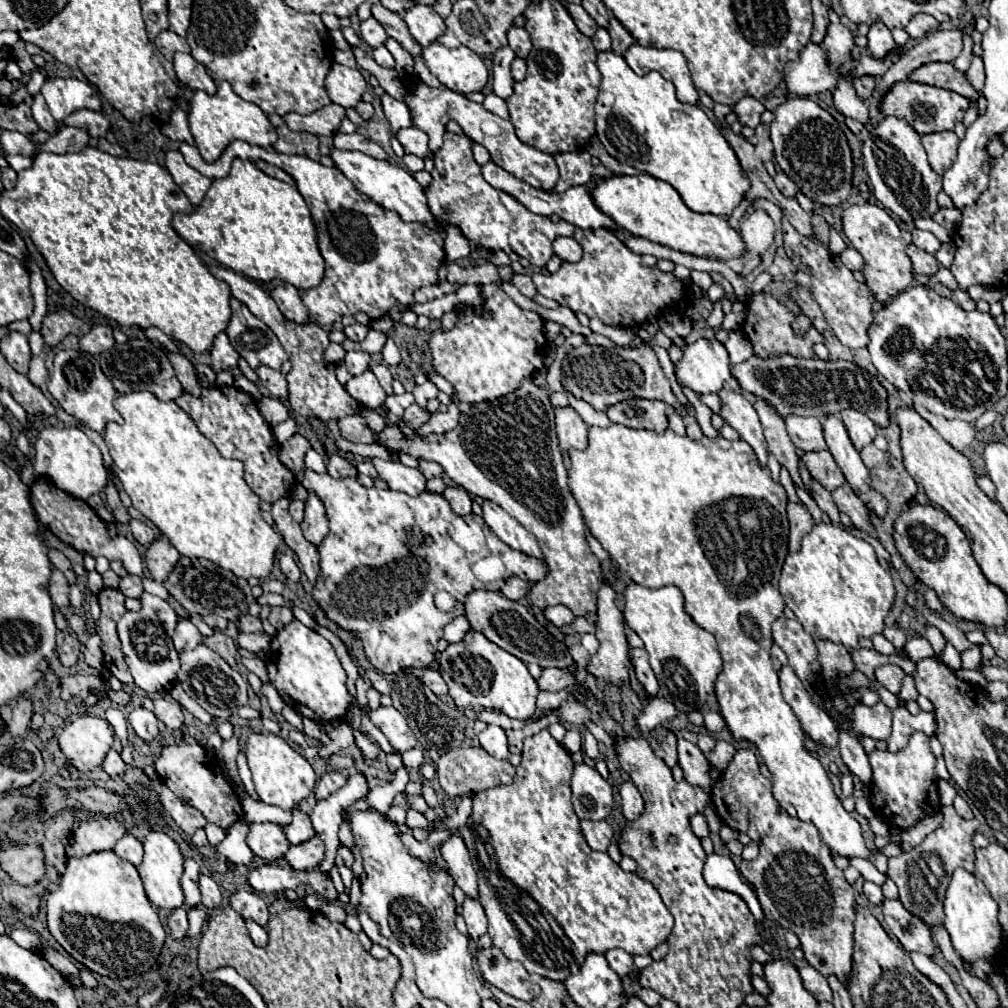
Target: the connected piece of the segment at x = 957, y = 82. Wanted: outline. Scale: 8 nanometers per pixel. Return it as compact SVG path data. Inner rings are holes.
M926 63L910 73L910 81L920 81L936 87L956 91L968 99L978 99L980 93L970 85L966 73L958 71L952 63Z

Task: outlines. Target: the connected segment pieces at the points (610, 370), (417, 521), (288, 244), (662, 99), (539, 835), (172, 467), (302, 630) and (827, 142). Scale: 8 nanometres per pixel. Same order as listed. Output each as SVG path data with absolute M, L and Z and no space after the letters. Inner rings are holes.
M584 343L566 355L562 363L562 385L574 397L588 401L594 409L600 409L600 411L606 411L608 405L614 405L616 401L624 401L628 397L644 397L644 399L664 401L676 407L680 415L694 417L692 409L682 409L676 405L676 397L670 389L670 383L664 377L658 357L650 345L642 349L622 349L622 347L602 349L602 347L592 347Z
M306 469L302 485L316 491L326 505L330 521L330 531L318 545L320 581L314 585L312 595L332 621L342 629L354 631L362 639L368 661L382 673L398 673L404 667L430 667L444 625L454 617L464 615L464 599L468 593L476 590L499 592L505 578L514 575L532 583L538 583L548 575L548 565L542 559L502 543L478 515L470 513L462 519L438 493L424 491L410 497L392 489L364 487L350 477L334 479L328 473L314 473L310 469ZM438 591L448 591L456 597L458 603L452 613L442 613L434 605L434 595Z
M234 159L228 177L214 179L206 199L196 207L192 213L176 213L172 221L174 231L198 251L206 253L210 259L218 261L220 265L242 273L248 279L268 283L272 279L282 279L298 289L310 289L320 285L324 275L324 259L320 257L316 245L316 231L310 217L310 209L304 203L302 195L294 185L282 183L274 177L262 173L252 161L248 159Z
M600 51L596 65L602 73L602 85L596 101L596 135L606 151L620 163L626 163L630 167L636 167L638 171L670 183L692 211L728 217L740 203L740 193L748 189L748 181L744 181L740 163L736 161L736 155L732 153L720 129L706 117L706 113L698 105L680 103L676 99L674 85L666 81L658 71L640 77L628 67L622 55L616 55L612 51Z
M542 729L540 733L536 733L524 741L522 763L516 767L518 773L510 785L498 785L498 787L484 789L484 791L472 795L472 813L466 821L466 825L460 829L460 837L464 839L464 843L470 851L470 857L472 857L472 865L476 867L476 873L478 873L478 893L480 893L478 901L482 903L482 907L488 915L488 935L492 937L494 947L498 947L508 959L520 961L528 973L538 973L538 975L554 979L554 981L564 981L568 975L576 973L588 953L604 955L606 951L620 947L620 949L628 951L630 955L648 955L654 947L658 947L662 941L668 939L672 925L674 925L674 917L670 915L670 911L666 909L666 905L660 899L660 893L654 889L654 885L650 881L640 879L636 873L624 871L618 863L614 863L610 859L608 853L592 851L588 847L588 843L584 841L584 837L580 833L580 825L578 825L580 819L576 817L572 803L570 803L572 769L574 769L574 763L570 759L570 753L548 733L548 729Z
M134 391L128 395L118 395L114 407L124 417L124 425L108 423L104 429L104 441L108 433L114 473L132 499L132 507L156 523L184 557L210 559L222 569L228 569L244 579L268 577L282 535L262 519L260 497L246 485L242 461L224 459L216 445L198 431L190 415L174 401L164 403L148 391Z
M298 619L282 627L270 641L270 649L266 651L266 667L270 683L276 687L284 703L302 717L308 717L316 723L346 719L346 713L352 705L352 697L346 687L348 675L330 641L318 631L308 629Z
M790 97L774 111L770 139L778 167L814 205L842 205L852 193L852 151L838 121L808 97Z

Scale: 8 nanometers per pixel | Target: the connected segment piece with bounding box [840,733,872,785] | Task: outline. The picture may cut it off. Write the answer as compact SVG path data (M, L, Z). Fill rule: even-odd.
M840 733L840 753L848 769L864 783L870 785L872 781L872 769L870 761L860 745L860 737L848 737L848 733Z

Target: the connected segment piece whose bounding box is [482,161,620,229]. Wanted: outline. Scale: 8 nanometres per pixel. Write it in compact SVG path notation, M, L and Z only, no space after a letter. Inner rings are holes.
M488 161L484 167L482 167L482 173L484 173L484 179L494 187L494 189L500 189L508 195L512 195L514 199L518 199L528 211L536 213L536 215L544 215L544 217L550 217L550 215L558 215L560 219L580 227L580 229L598 229L598 227L604 227L604 229L620 229L608 215L604 215L592 201L590 197L590 189L588 187L570 187L566 193L546 193L542 189L534 189L530 187L528 183L516 179L514 175L510 175L508 171L504 171L502 167L498 167L494 161Z

